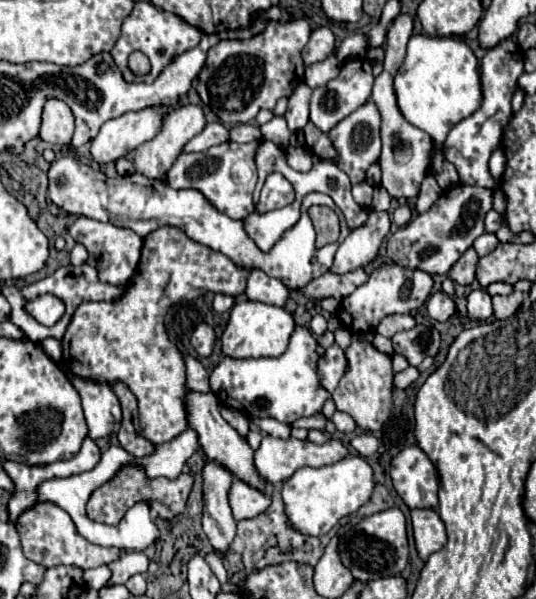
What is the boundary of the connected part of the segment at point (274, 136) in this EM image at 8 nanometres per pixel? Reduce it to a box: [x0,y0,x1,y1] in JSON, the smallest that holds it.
[261,117,291,149]

